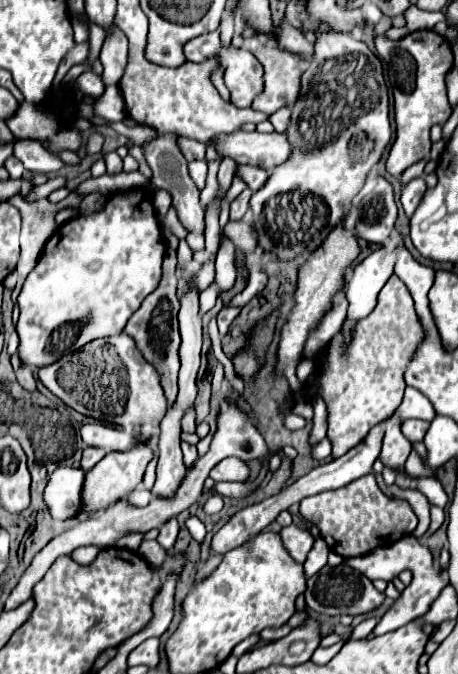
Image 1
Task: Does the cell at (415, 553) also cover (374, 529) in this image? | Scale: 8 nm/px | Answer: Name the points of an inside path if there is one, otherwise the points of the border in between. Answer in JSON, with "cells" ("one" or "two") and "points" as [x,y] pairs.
{"cells":"two","points":[[345,558],[358,557],[371,553],[374,549],[392,545],[392,543],[399,541],[402,537],[406,537],[406,535],[412,535]]}

